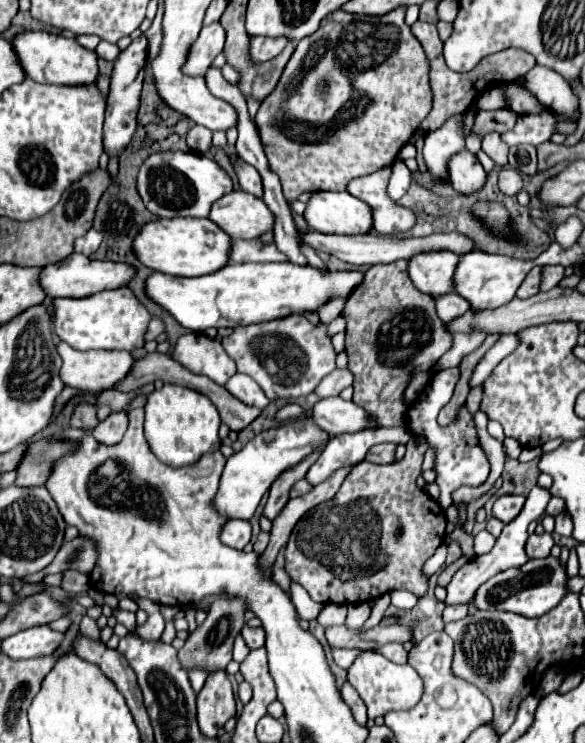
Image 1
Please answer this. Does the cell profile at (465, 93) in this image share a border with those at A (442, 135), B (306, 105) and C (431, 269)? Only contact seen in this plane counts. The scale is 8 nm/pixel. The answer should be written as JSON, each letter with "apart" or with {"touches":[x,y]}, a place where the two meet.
{"A":{"touches":[443,124]},"B":{"touches":[428,75]},"C":"apart"}

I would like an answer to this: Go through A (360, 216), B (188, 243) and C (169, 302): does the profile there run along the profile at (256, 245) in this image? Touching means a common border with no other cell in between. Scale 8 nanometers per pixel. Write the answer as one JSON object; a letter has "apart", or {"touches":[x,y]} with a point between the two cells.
{"A":"apart","B":{"touches":[229,251]},"C":{"touches":[258,262]}}

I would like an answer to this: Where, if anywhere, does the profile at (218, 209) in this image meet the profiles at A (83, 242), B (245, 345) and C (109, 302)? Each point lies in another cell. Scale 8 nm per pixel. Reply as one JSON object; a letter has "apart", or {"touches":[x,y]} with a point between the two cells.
{"A":"apart","B":"apart","C":"apart"}

